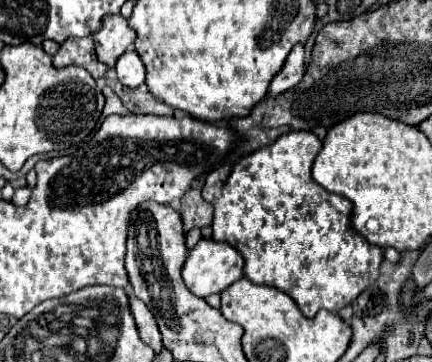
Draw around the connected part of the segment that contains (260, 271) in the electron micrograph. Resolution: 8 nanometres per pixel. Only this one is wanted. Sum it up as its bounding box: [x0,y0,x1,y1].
[201,131,383,317]

